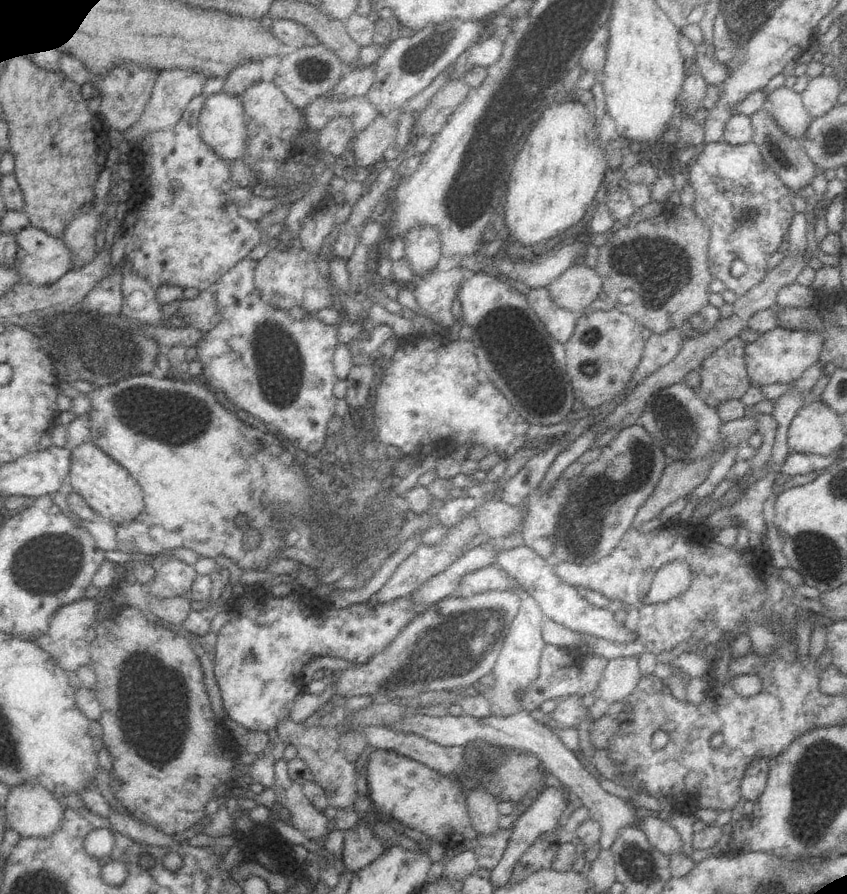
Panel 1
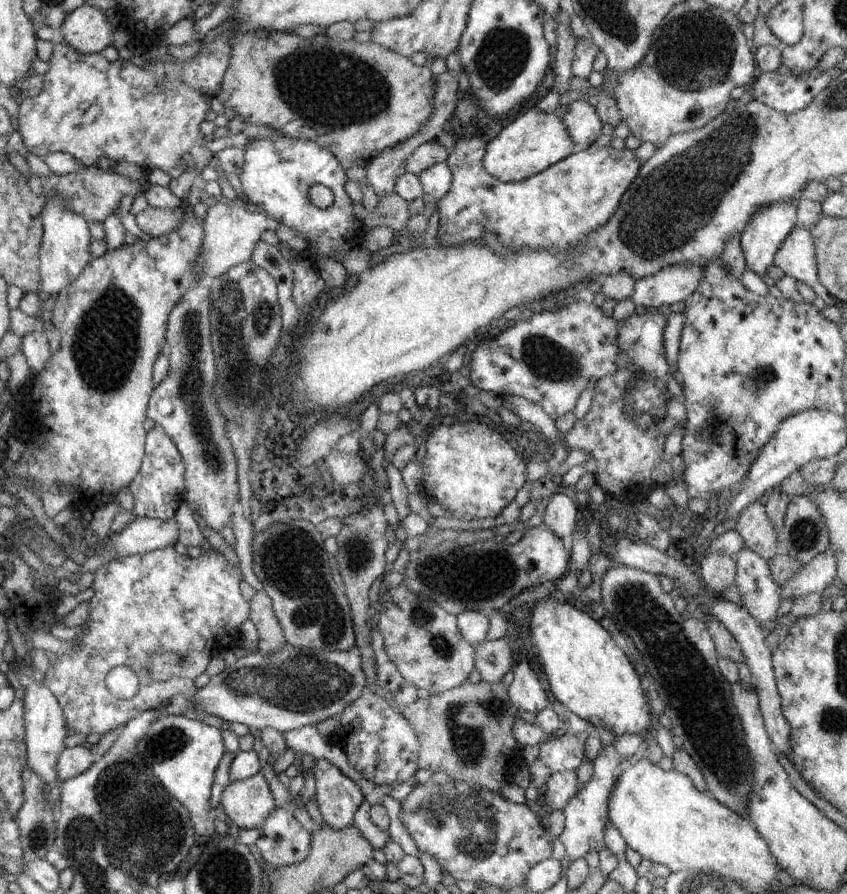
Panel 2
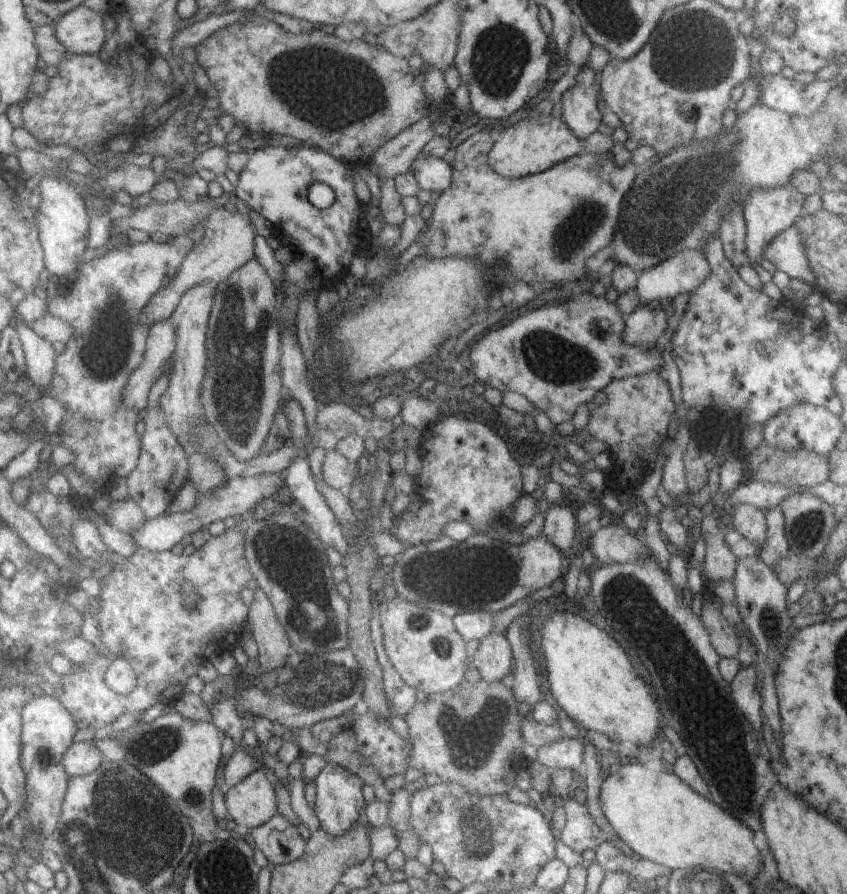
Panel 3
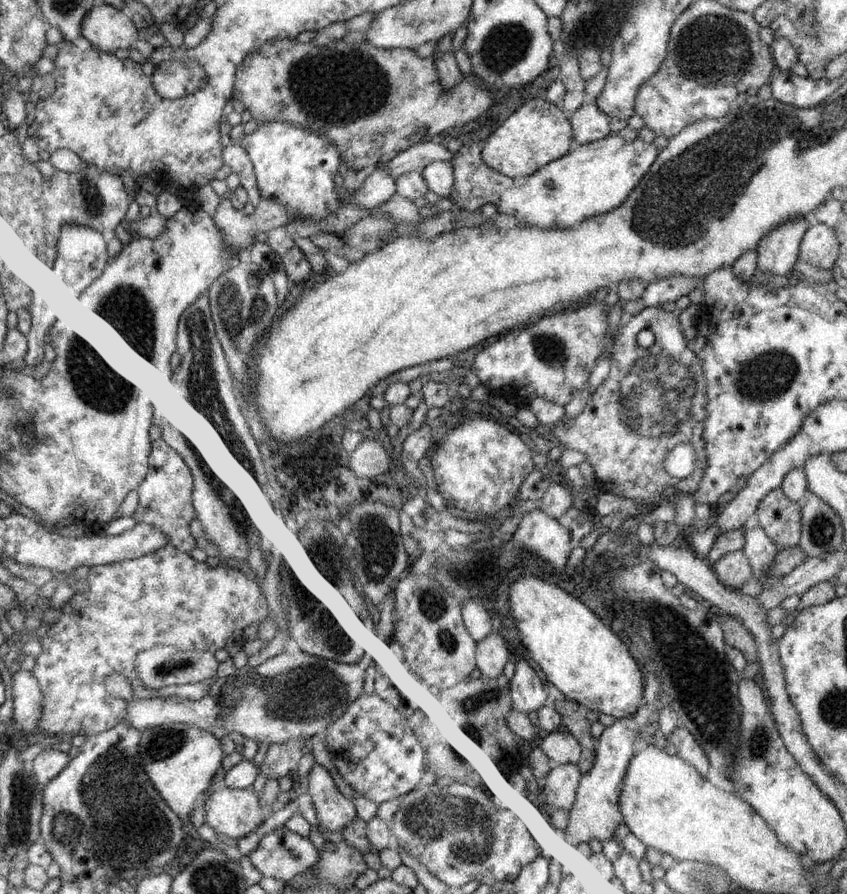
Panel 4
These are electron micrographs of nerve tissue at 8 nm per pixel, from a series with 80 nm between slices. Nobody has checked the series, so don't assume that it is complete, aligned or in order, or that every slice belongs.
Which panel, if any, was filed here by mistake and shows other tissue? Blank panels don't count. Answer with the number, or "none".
none

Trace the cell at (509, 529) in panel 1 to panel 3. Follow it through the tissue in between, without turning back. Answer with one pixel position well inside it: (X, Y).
(338, 472)

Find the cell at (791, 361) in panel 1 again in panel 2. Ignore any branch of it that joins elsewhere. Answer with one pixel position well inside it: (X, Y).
(339, 797)

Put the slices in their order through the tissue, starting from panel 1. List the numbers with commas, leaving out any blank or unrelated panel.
1, 3, 2, 4

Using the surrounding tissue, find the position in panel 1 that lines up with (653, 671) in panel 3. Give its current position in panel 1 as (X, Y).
(514, 139)

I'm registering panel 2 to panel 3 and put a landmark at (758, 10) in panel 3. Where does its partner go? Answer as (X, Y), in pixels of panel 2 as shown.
(758, 10)

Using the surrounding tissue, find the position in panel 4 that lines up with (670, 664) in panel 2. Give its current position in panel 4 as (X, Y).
(673, 653)

